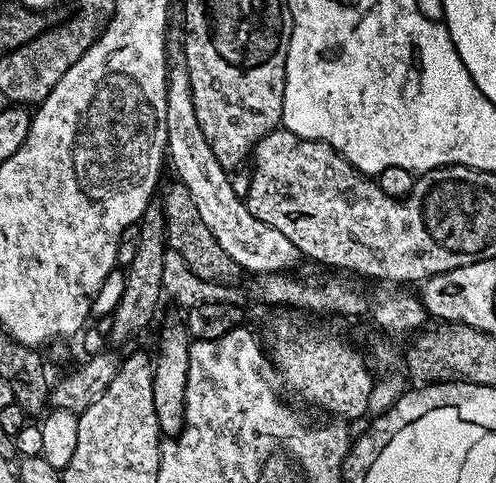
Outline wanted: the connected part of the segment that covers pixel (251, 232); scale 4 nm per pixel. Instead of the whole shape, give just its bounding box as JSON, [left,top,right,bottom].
[165,24,302,275]

